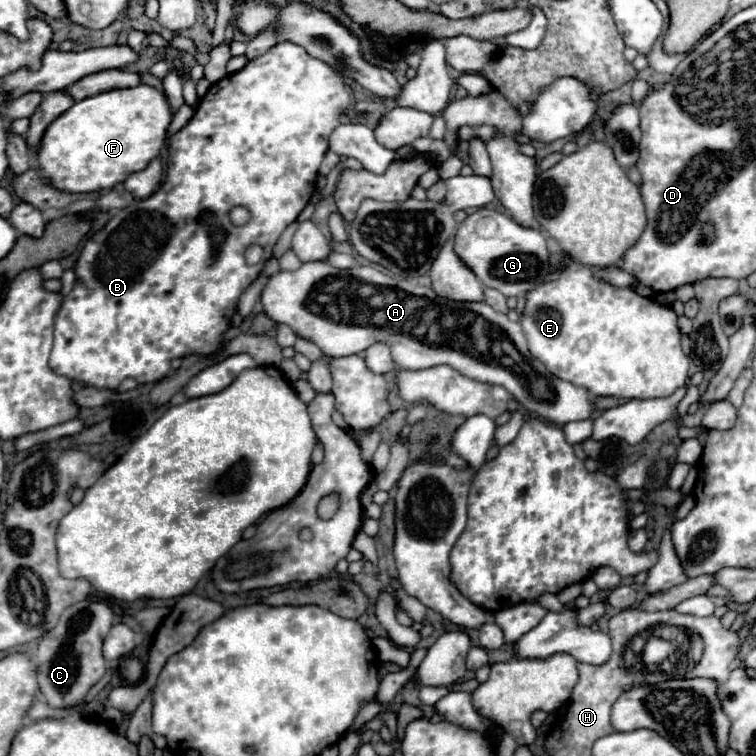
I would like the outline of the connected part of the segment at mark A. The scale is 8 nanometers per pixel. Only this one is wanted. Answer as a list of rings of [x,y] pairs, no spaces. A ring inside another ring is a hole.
[[[309,261],[295,271],[271,275],[261,303],[273,321],[289,325],[297,337],[315,343],[329,357],[349,357],[373,343],[387,343],[401,369],[449,365],[469,379],[505,387],[527,411],[557,425],[591,419],[595,411],[591,393],[549,373],[529,353],[521,323],[493,311],[485,301],[449,301],[435,295],[431,287],[421,287],[411,279],[393,279],[377,267],[355,265],[341,271],[327,261]],[[495,339],[499,339],[497,351]]]

